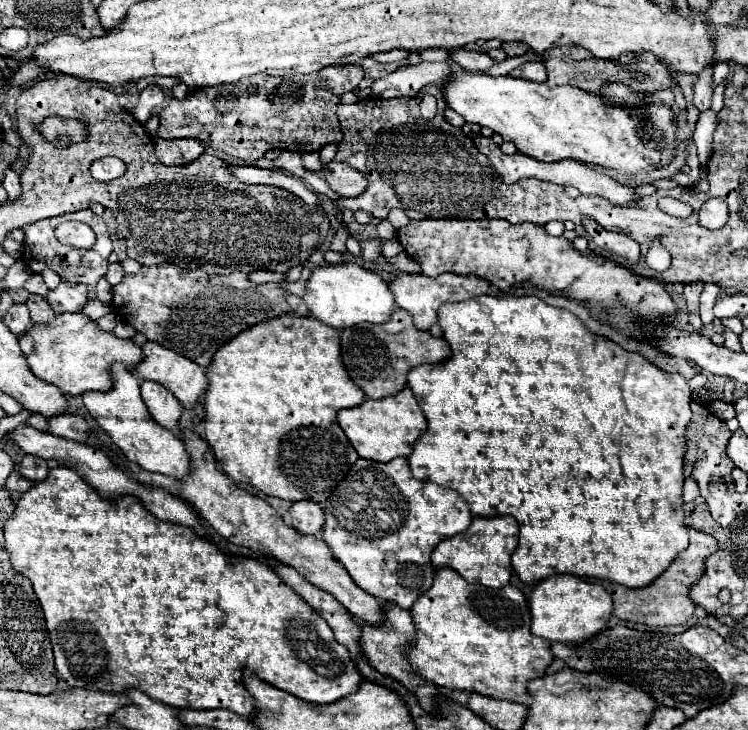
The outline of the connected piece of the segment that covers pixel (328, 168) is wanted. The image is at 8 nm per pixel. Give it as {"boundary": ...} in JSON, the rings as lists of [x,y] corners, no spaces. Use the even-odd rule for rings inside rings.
{"boundary":[[[331,161],[325,165],[323,177],[325,177],[327,185],[341,197],[357,197],[367,187],[365,177],[357,169],[349,167],[345,163],[337,163],[337,161]]]}

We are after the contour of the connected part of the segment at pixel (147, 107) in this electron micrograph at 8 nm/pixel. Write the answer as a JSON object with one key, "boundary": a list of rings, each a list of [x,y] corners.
{"boundary":[[[149,85],[149,87],[145,87],[143,91],[141,91],[141,95],[139,95],[139,103],[133,107],[133,117],[139,121],[139,123],[145,123],[151,115],[153,115],[153,111],[163,103],[163,99],[165,99],[165,95],[163,95],[163,91],[161,91],[161,87],[157,87],[157,85]]]}

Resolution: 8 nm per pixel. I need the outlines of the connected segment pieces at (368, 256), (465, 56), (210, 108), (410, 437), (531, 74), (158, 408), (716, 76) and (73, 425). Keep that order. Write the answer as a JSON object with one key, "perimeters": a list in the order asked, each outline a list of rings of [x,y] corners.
{"perimeters":[[[[379,238],[363,240],[361,243],[362,259],[373,261],[380,257],[383,241]]],[[[453,49],[451,59],[457,61],[467,71],[485,71],[495,65],[495,61],[487,53],[471,51],[471,49]]],[[[361,65],[347,67],[325,67],[313,75],[293,75],[293,77],[269,77],[267,73],[257,73],[245,77],[233,85],[201,87],[187,93],[183,101],[171,97],[159,113],[159,137],[163,139],[199,139],[203,145],[223,151],[231,157],[257,161],[271,149],[289,149],[299,153],[319,151],[327,143],[341,143],[341,127],[335,115],[335,105],[345,91],[353,91],[363,79]]],[[[409,387],[385,399],[365,399],[365,403],[357,407],[341,409],[337,413],[337,421],[355,451],[359,453],[359,457],[381,463],[387,463],[395,457],[409,457],[415,439],[427,429],[425,415],[421,413]]],[[[525,63],[525,65],[517,67],[517,69],[513,69],[511,77],[529,79],[529,81],[537,81],[537,83],[545,83],[547,81],[547,73],[545,73],[545,65],[543,63]]],[[[143,381],[141,383],[141,397],[143,397],[151,417],[159,425],[163,425],[165,429],[177,427],[183,407],[173,397],[173,393],[169,393],[169,389],[165,389],[161,383],[155,383],[155,381]]],[[[717,63],[717,65],[713,67],[713,87],[725,83],[727,77],[729,77],[729,73],[731,73],[729,63]]],[[[63,413],[63,415],[59,415],[59,419],[53,417],[47,423],[49,423],[47,433],[53,433],[53,435],[63,437],[63,439],[73,439],[77,443],[85,443],[87,441],[89,423],[83,417]]]]}

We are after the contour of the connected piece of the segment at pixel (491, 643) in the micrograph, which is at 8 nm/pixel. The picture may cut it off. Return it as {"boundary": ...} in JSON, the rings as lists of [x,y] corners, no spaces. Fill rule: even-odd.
{"boundary":[[[441,567],[435,571],[435,579],[429,591],[425,591],[413,605],[411,617],[415,623],[415,639],[409,647],[405,647],[405,655],[409,665],[415,673],[423,679],[451,687],[461,691],[477,691],[481,695],[493,699],[507,699],[515,703],[529,703],[527,695],[527,681],[543,677],[547,665],[553,661],[549,651],[549,641],[531,635],[531,615],[521,589],[513,585],[505,585],[501,589],[485,587],[483,599],[483,585],[467,583],[459,573],[449,567]]]}

